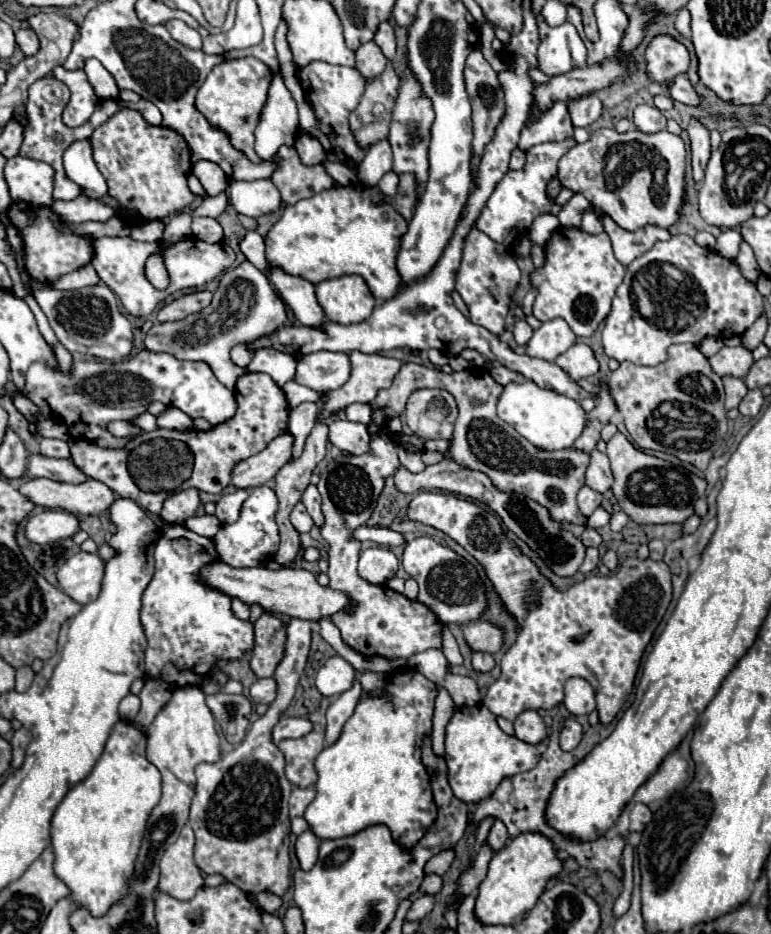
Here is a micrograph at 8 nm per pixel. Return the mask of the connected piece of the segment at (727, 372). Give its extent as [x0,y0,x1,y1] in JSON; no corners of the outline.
[709,346,753,378]

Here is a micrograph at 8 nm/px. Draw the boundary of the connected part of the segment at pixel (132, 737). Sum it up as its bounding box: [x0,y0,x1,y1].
[51,720,161,916]

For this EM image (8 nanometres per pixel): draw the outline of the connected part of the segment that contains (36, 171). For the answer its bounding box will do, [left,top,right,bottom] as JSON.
[5,156,53,206]

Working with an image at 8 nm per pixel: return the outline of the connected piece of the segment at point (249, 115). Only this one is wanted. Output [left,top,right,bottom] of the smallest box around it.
[195,58,273,162]

